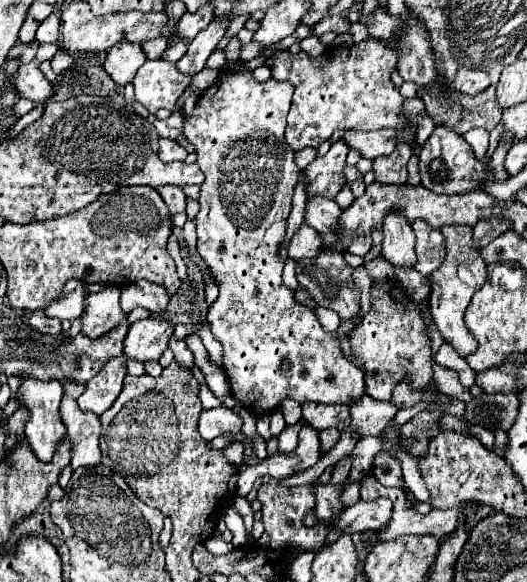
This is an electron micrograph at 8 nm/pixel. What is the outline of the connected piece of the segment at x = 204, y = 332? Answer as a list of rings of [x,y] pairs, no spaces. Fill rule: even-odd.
[[[208,322],[202,324],[202,328],[200,328],[200,338],[202,338],[202,342],[204,342],[206,350],[208,350],[208,356],[210,356],[212,364],[216,364],[218,368],[222,368],[222,346],[220,346],[220,342],[214,340]]]

